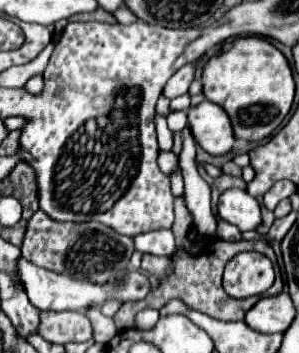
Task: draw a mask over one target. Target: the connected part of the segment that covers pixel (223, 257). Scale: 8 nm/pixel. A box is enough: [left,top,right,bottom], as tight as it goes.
[115,198,283,330]

